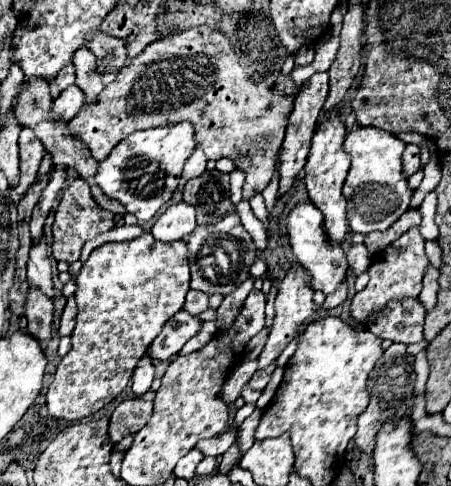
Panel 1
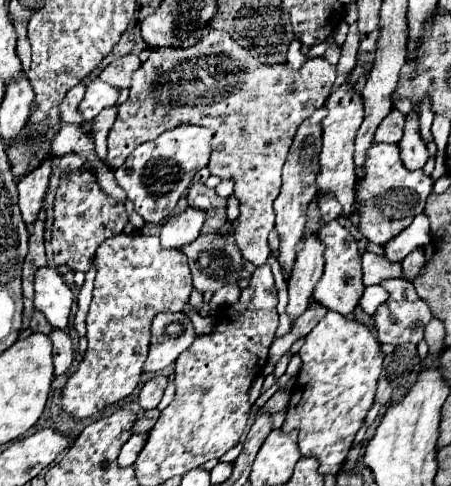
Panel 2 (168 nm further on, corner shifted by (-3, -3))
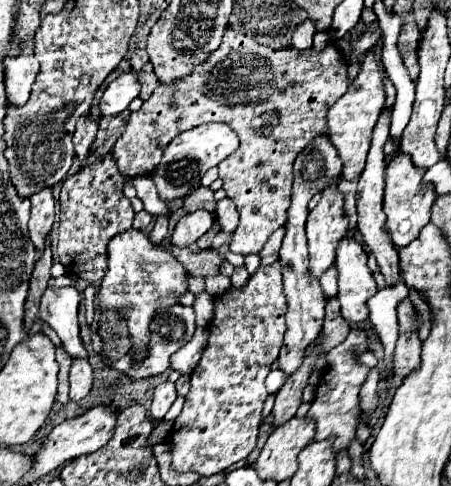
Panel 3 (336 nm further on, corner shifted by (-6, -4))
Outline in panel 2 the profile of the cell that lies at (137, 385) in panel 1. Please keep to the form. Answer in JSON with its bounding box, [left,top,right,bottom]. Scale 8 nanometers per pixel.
[138,375,168,409]

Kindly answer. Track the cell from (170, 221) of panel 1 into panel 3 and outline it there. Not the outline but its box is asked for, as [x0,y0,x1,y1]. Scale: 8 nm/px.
[173,210,213,246]

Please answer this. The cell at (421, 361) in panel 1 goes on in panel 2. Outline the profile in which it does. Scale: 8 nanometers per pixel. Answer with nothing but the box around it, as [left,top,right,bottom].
[372,279,432,345]

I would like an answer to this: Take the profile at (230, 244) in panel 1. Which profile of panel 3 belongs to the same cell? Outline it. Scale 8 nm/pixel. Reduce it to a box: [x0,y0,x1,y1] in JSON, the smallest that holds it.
[171,244,221,276]

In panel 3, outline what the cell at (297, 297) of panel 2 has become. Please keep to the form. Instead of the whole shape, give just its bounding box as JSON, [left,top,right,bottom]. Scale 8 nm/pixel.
[307,176,349,276]

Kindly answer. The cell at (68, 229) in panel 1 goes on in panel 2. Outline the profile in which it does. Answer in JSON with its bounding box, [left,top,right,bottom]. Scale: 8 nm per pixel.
[52,169,128,271]

